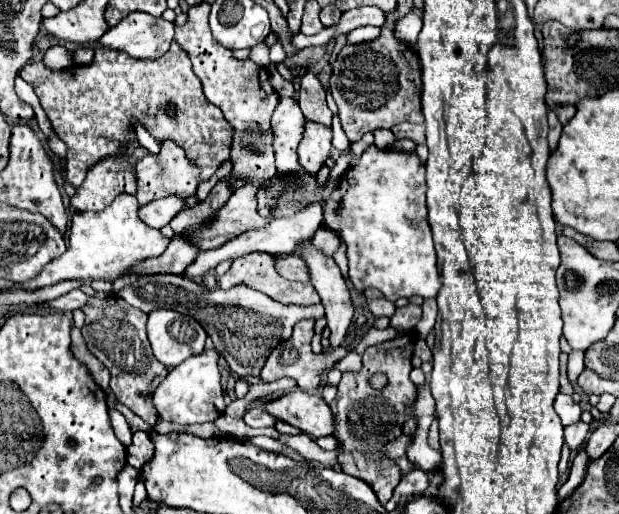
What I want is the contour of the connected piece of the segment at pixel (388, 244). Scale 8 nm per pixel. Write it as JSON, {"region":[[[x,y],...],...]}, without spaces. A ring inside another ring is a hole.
{"region":[[[370,144],[358,162],[350,166],[344,174],[338,176],[336,182],[332,182],[330,198],[324,198],[324,190],[328,188],[328,180],[318,186],[316,176],[308,176],[308,172],[300,172],[300,192],[286,190],[284,194],[278,194],[278,176],[274,176],[272,184],[262,184],[262,190],[258,190],[258,208],[260,214],[268,214],[270,220],[276,216],[294,216],[300,208],[318,202],[324,210],[322,226],[332,230],[340,242],[346,246],[346,258],[350,266],[350,280],[356,290],[376,288],[384,294],[386,300],[394,302],[398,296],[410,298],[410,296],[422,296],[422,298],[436,298],[440,290],[440,278],[438,278],[438,266],[436,266],[436,252],[432,242],[432,232],[428,226],[428,210],[426,210],[426,166],[418,158],[416,152],[396,152],[396,150],[380,150],[374,144]],[[304,196],[298,204],[294,204],[296,198]]]}

